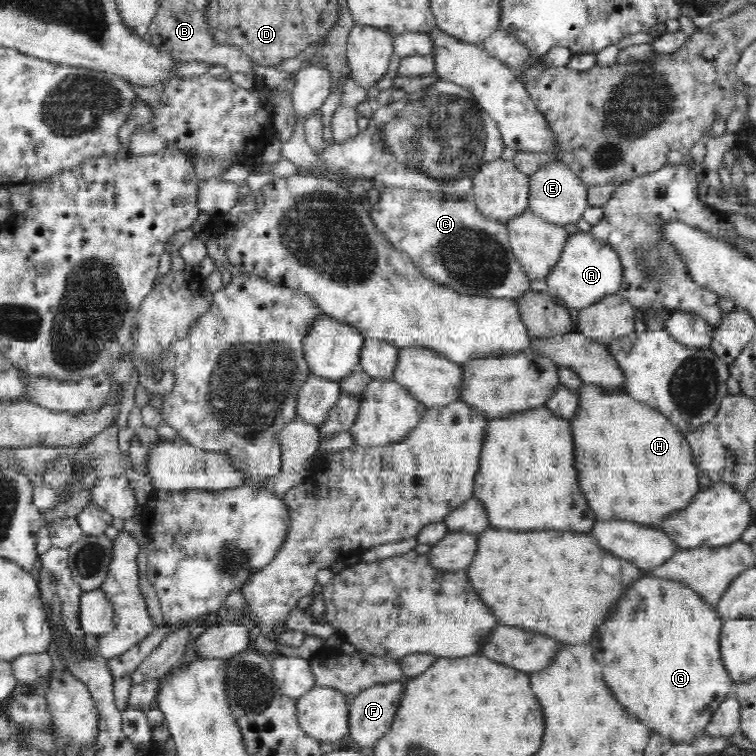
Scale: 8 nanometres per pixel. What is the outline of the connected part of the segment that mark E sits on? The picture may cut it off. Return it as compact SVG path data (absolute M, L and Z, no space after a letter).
M549 163L538 172L529 176L530 194L529 210L545 221L557 224L577 224L578 220L584 216L584 210L589 207L586 194L588 186L583 183L578 176L563 166L563 164Z

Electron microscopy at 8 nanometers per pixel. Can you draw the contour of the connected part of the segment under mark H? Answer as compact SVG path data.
M585 384L577 391L580 392L580 397L582 397L582 404L577 410L575 417L571 420L572 431L574 431L576 468L578 468L578 474L580 474L582 478L586 478L586 480L580 480L580 484L582 484L582 488L590 494L590 504L596 506L596 508L592 508L592 510L596 512L598 520L600 520L600 522L606 522L606 520L632 520L632 522L640 522L640 524L644 524L645 526L650 524L652 527L660 528L664 520L668 520L672 514L678 513L678 510L681 511L688 507L690 502L700 493L700 470L695 465L693 450L691 449L690 443L686 440L685 434L658 409L636 401L627 393L607 394L607 392L601 392L596 386L588 386Z

